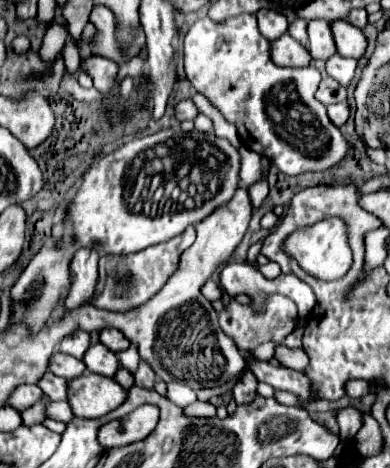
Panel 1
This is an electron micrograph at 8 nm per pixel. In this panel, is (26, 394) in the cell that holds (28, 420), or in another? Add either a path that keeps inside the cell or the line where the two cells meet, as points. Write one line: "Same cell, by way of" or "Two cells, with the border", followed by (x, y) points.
Two cells, with the border (21, 412), (24, 412), (26, 409), (29, 409), (30, 407), (32, 407), (32, 405), (38, 403), (38, 401), (41, 401), (45, 396)

